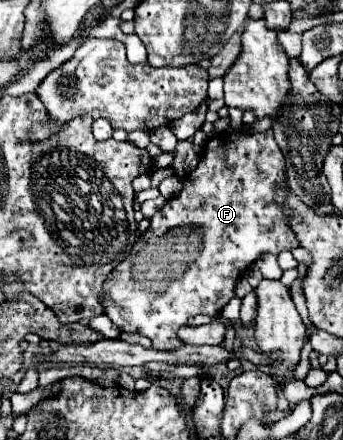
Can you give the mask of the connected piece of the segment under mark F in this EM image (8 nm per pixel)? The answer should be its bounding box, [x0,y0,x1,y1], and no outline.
[103,131,297,351]

